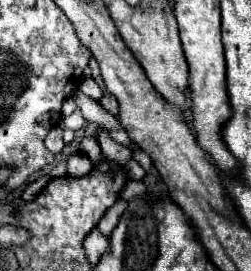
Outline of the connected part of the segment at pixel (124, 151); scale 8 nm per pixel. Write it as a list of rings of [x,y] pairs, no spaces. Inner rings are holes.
[[[100,130],[97,140],[100,144],[102,154],[109,161],[125,165],[132,158],[132,151],[117,143],[105,130]]]

